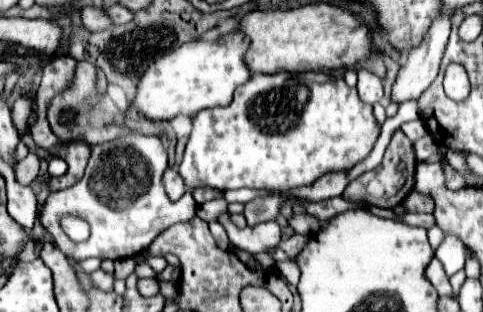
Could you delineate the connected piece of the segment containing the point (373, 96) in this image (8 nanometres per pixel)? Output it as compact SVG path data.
M366 69L358 71L358 87L356 89L358 89L360 99L364 103L368 103L368 105L374 105L374 103L382 101L382 97L384 97L382 81L374 73L370 73Z

